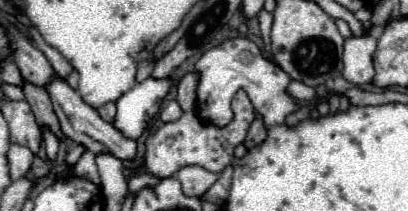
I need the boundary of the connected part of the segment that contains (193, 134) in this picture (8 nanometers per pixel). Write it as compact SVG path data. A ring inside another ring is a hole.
M239 91L235 95L235 119L227 127L213 127L211 123L203 125L195 115L195 111L183 113L181 119L173 123L165 123L159 131L153 133L153 137L147 139L145 143L147 157L143 171L155 177L171 177L185 165L199 165L211 173L221 173L233 161L233 151L239 143L243 143L253 119L255 119L255 111L245 91Z

